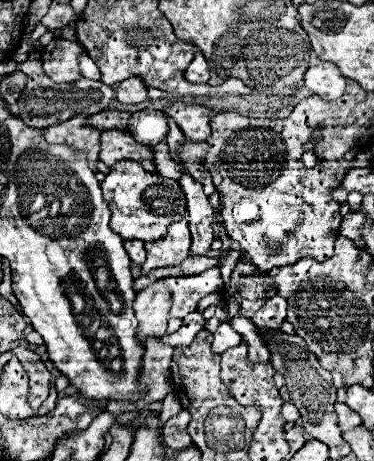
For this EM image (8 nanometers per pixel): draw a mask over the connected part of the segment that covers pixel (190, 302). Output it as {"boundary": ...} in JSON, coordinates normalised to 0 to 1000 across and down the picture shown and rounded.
{"boundary":[[[561,581],[529,599],[497,603],[439,603],[433,607],[460,629],[460,690],[492,694],[508,677],[524,672],[535,646],[556,642],[561,633],[588,633],[599,612],[588,599],[588,581]]]}

